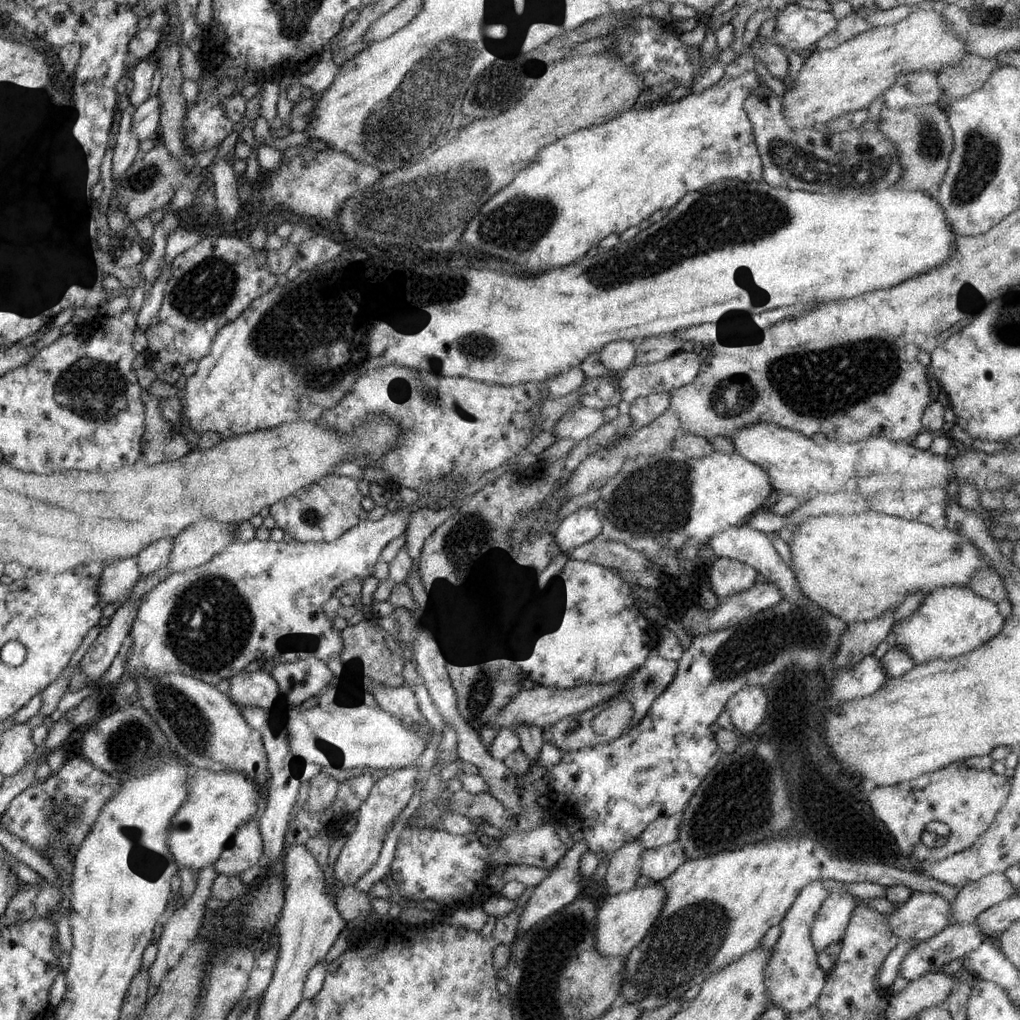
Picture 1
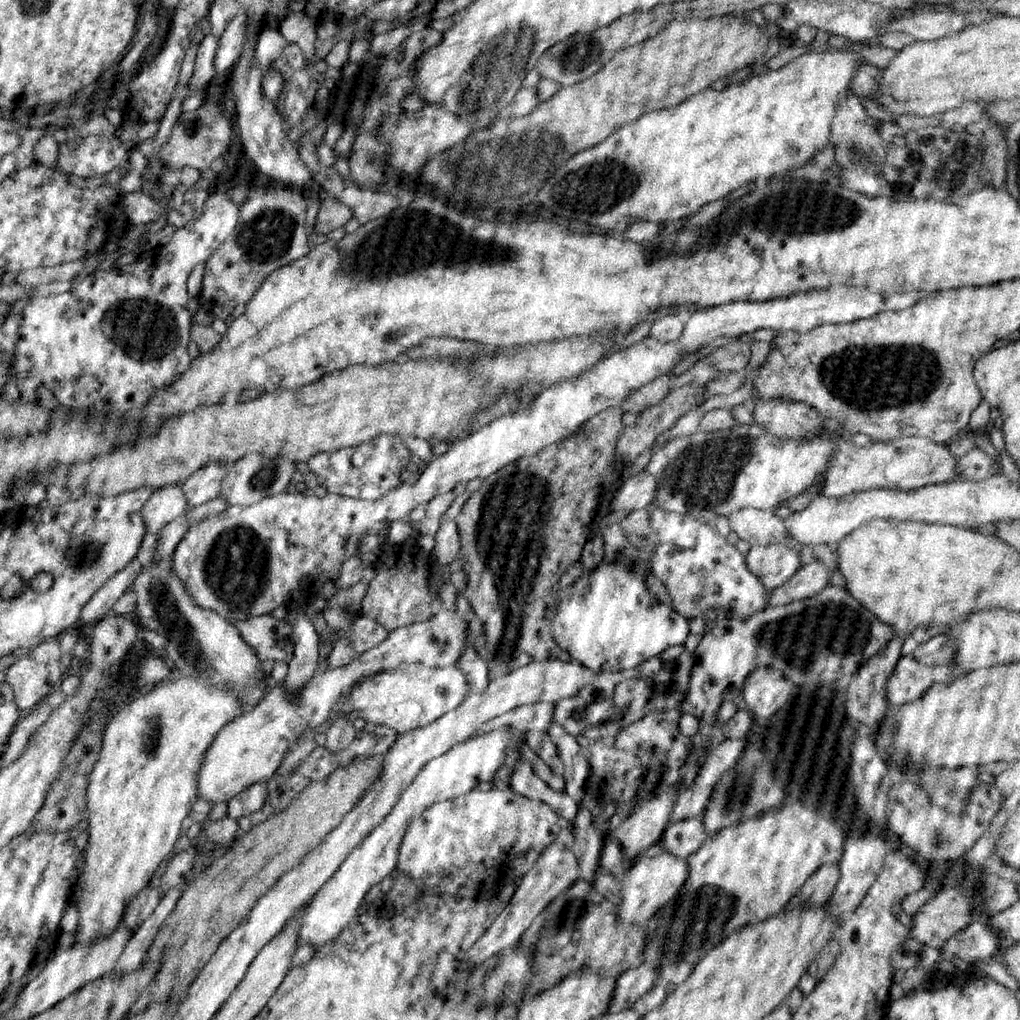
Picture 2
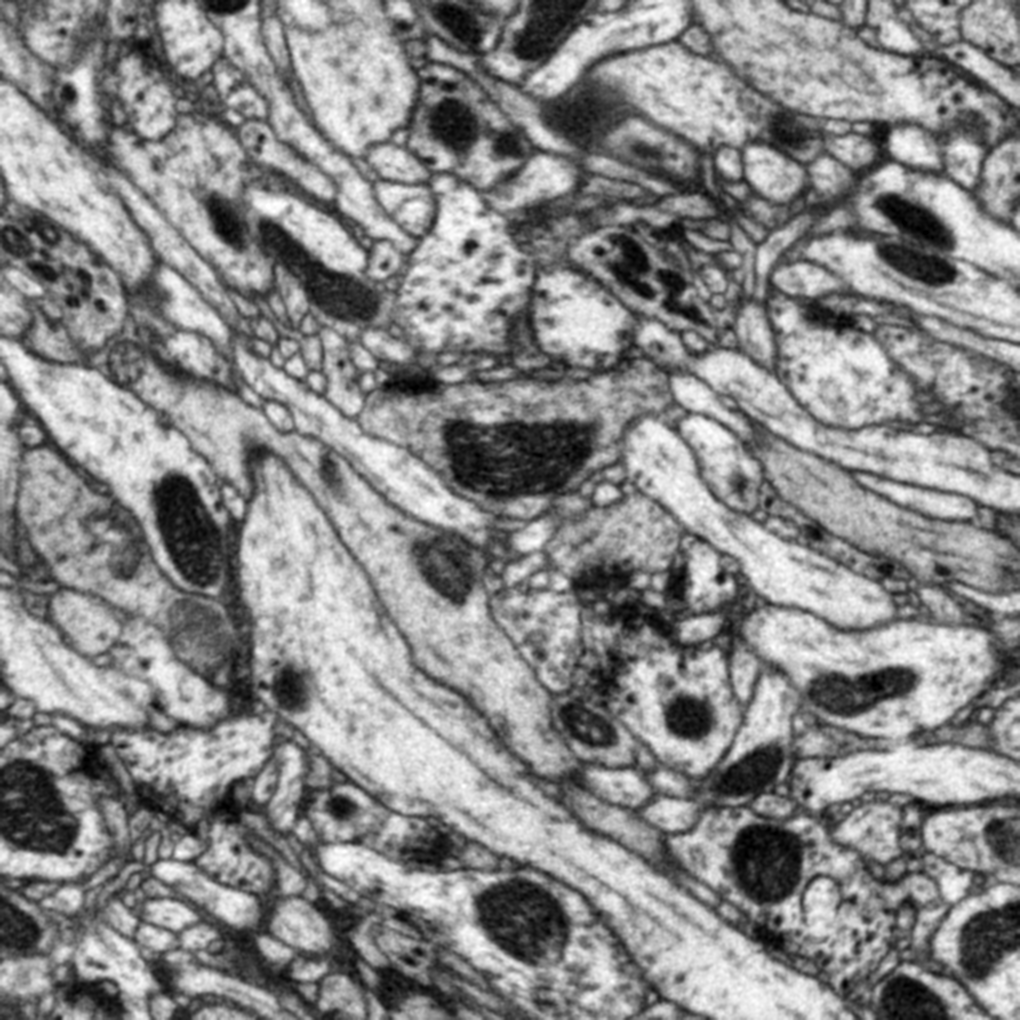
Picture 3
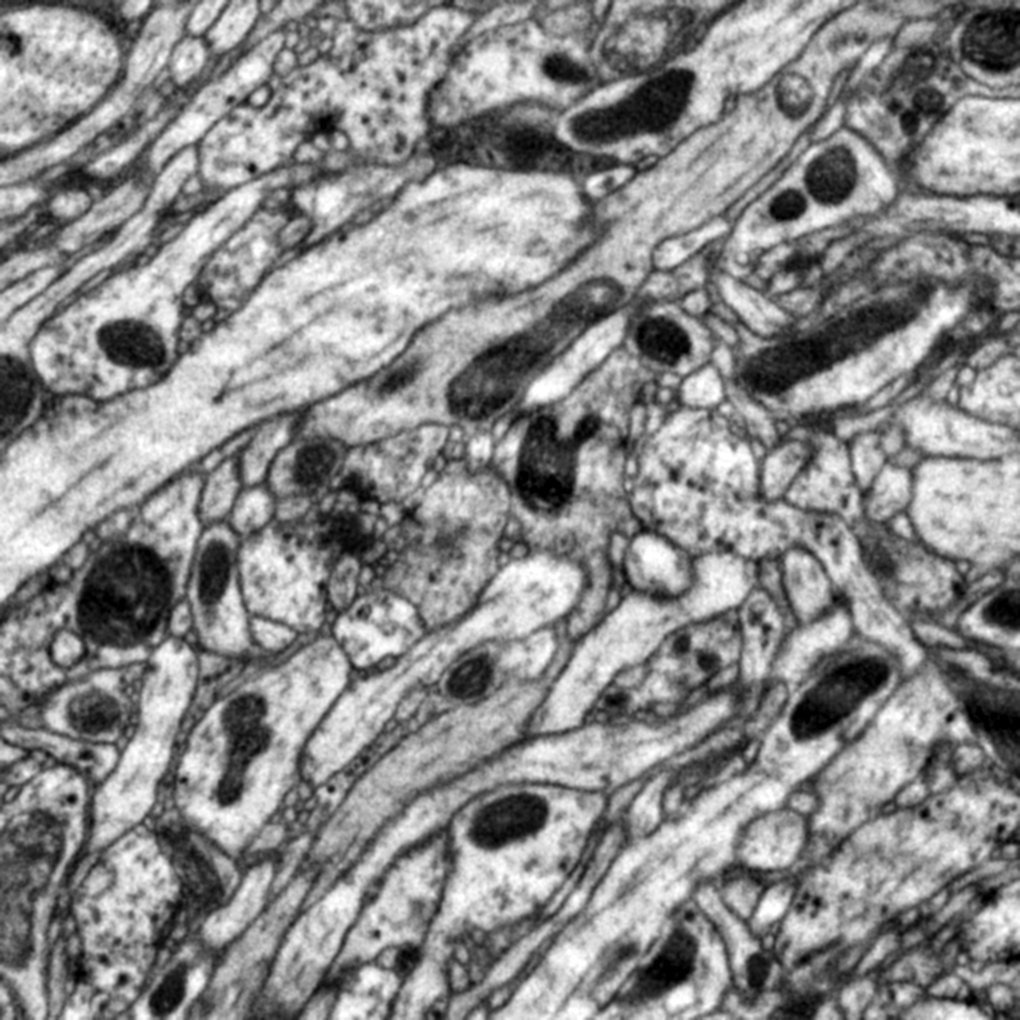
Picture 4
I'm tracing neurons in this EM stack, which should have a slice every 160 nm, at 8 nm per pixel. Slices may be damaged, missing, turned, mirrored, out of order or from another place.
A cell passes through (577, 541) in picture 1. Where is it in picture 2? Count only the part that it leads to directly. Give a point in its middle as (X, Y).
(635, 495)

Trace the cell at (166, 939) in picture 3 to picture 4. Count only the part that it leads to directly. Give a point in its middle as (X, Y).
(208, 10)

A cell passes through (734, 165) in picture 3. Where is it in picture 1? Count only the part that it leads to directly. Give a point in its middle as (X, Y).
(659, 863)

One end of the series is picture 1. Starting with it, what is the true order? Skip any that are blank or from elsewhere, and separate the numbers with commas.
1, 2, 3, 4

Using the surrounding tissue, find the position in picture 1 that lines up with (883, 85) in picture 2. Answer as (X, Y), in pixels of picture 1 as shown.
(811, 84)

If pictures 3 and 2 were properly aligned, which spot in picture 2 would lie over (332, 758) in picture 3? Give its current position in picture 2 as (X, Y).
(329, 244)

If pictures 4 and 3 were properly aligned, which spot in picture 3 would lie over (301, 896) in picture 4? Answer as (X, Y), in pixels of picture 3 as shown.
(991, 562)

